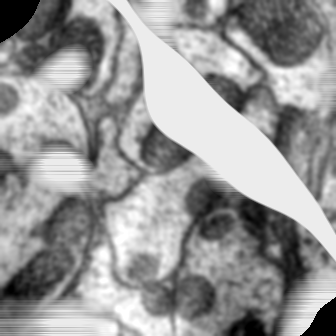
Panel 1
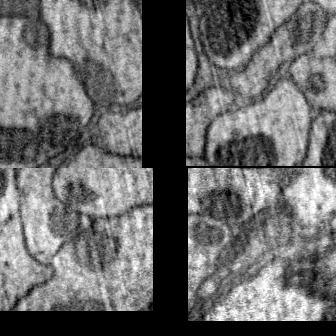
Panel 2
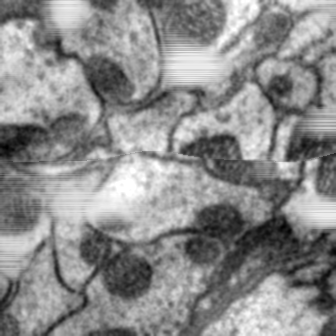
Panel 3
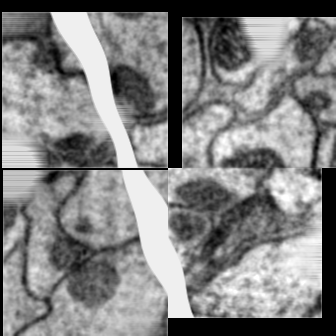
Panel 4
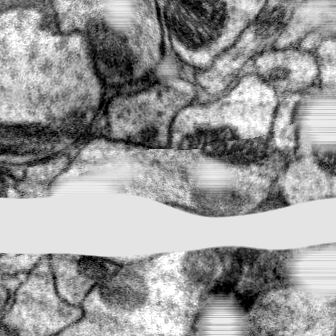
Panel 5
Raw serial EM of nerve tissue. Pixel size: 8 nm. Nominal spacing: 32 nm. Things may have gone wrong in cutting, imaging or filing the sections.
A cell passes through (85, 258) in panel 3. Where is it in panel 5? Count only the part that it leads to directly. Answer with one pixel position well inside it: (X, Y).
(77, 270)

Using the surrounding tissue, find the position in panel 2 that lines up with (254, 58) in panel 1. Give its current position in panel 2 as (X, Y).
(310, 158)

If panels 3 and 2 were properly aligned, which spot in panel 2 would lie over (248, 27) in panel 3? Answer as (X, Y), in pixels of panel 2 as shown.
(282, 25)

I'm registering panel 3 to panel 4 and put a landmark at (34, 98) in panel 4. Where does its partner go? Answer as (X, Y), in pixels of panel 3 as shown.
(38, 77)

